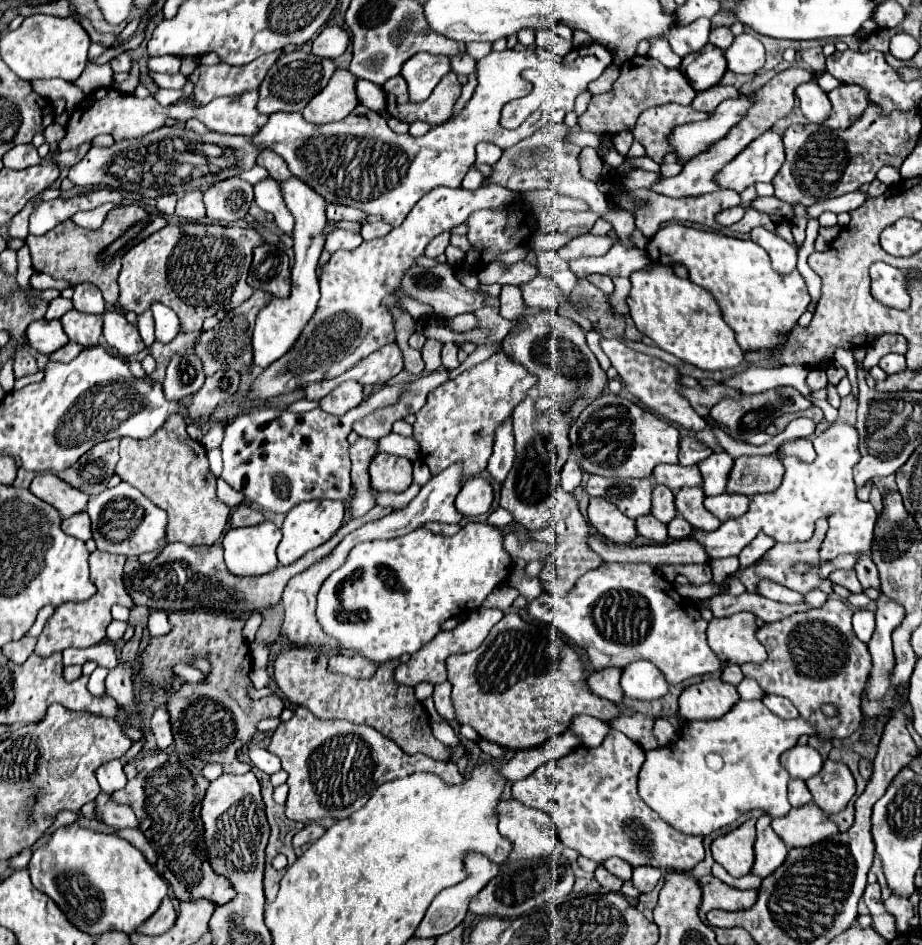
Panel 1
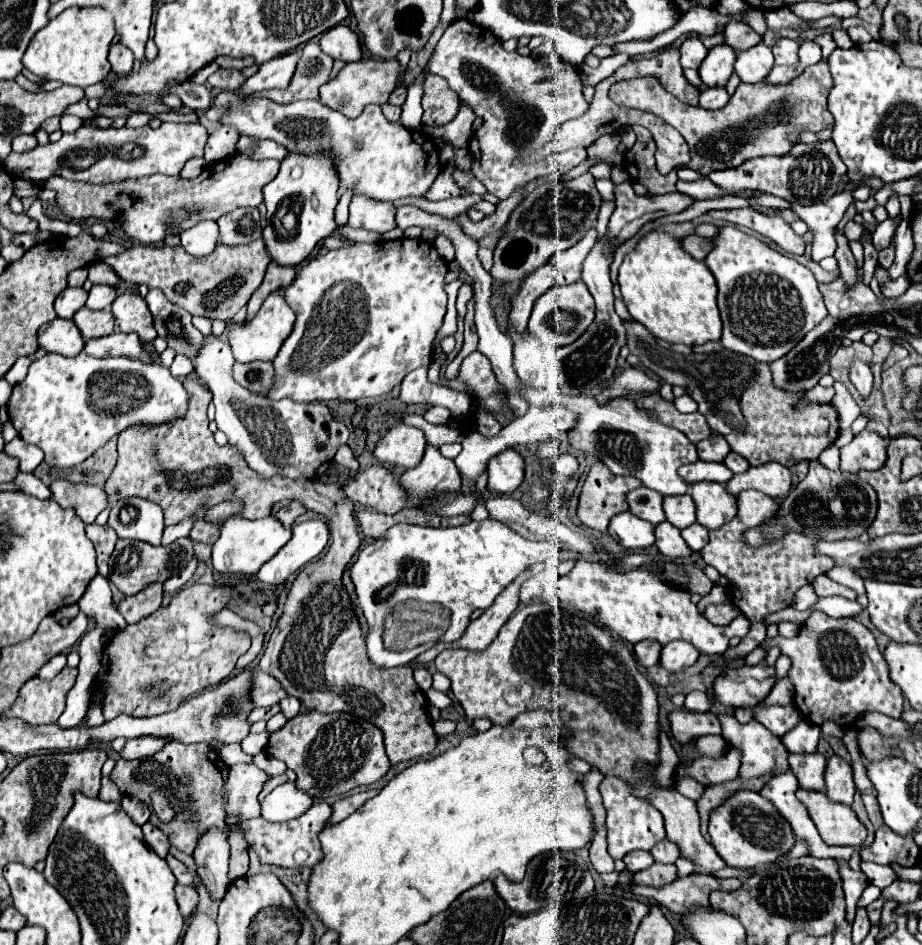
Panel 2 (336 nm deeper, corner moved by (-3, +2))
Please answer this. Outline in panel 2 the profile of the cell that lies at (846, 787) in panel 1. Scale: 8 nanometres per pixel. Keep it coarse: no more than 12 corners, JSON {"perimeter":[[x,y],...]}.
{"perimeter":[[841,756],[827,760],[827,796],[851,804],[855,796],[853,768]]}

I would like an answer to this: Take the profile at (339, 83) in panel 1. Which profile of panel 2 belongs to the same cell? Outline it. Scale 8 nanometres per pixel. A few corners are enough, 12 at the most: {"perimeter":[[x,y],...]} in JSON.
{"perimeter":[[359,60],[319,100],[357,118],[399,86],[399,60]]}

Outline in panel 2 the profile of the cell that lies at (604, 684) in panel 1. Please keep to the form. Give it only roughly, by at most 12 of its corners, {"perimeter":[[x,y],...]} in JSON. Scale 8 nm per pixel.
{"perimeter":[[655,640],[635,644],[635,658],[645,666],[655,666],[661,658],[661,644]]}

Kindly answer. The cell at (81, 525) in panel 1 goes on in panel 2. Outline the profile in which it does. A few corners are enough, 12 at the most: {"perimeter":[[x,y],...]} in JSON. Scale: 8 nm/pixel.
{"perimeter":[[87,526],[97,550],[99,574],[107,578],[107,562],[117,534],[111,526]]}

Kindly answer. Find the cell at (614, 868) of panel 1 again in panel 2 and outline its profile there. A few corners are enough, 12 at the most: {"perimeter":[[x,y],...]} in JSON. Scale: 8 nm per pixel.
{"perimeter":[[635,850],[623,858],[627,870],[635,874],[649,868],[651,852]]}

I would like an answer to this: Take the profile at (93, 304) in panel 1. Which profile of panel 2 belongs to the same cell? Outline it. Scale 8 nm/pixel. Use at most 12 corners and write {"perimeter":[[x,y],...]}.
{"perimeter":[[93,284],[87,306],[105,310],[113,304],[117,292],[107,284]]}

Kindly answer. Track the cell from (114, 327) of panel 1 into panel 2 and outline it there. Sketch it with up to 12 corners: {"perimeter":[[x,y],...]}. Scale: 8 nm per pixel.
{"perimeter":[[137,292],[117,296],[111,310],[121,332],[157,338],[153,316]]}

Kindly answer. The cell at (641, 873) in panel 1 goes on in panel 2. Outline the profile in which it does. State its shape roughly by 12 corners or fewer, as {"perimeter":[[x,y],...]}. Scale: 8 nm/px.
{"perimeter":[[669,838],[651,848],[655,862],[673,864],[681,856]]}

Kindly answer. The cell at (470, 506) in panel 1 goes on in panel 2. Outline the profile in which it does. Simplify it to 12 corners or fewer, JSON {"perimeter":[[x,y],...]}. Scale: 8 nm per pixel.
{"perimeter":[[507,448],[489,460],[493,494],[511,494],[525,474],[523,456]]}

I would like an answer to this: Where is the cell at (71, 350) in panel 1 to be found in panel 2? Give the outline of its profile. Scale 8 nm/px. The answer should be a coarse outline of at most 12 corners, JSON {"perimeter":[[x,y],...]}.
{"perimeter":[[135,332],[85,342],[87,354],[153,362]]}

